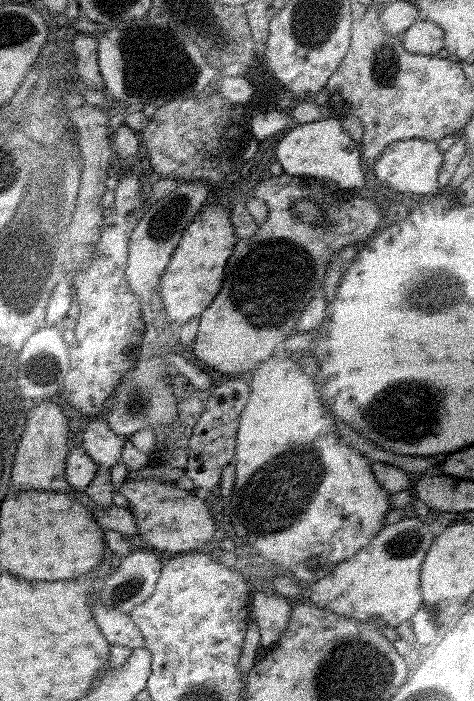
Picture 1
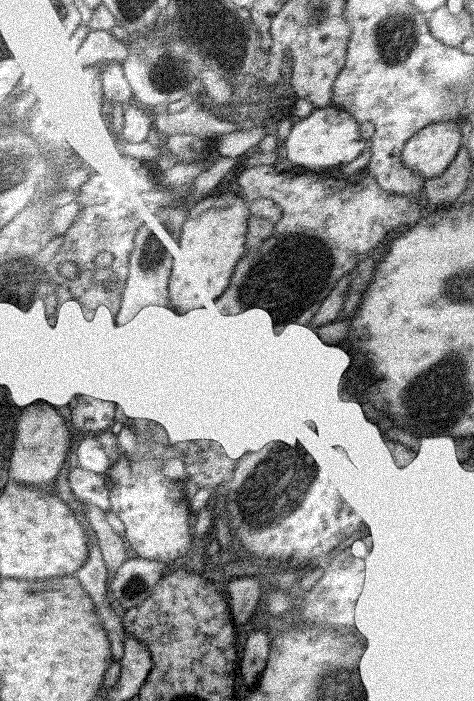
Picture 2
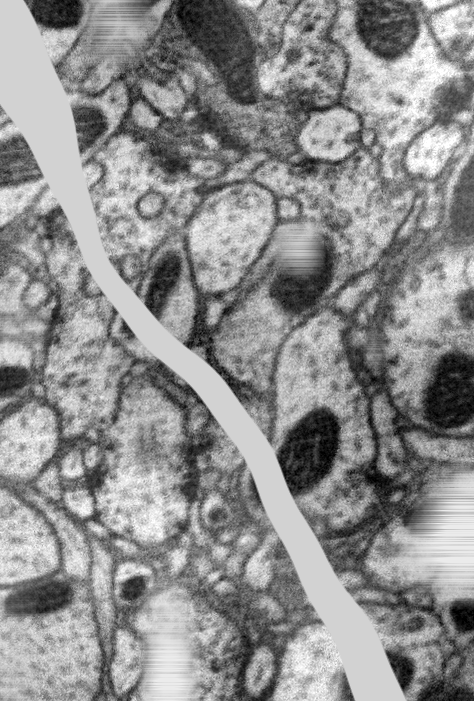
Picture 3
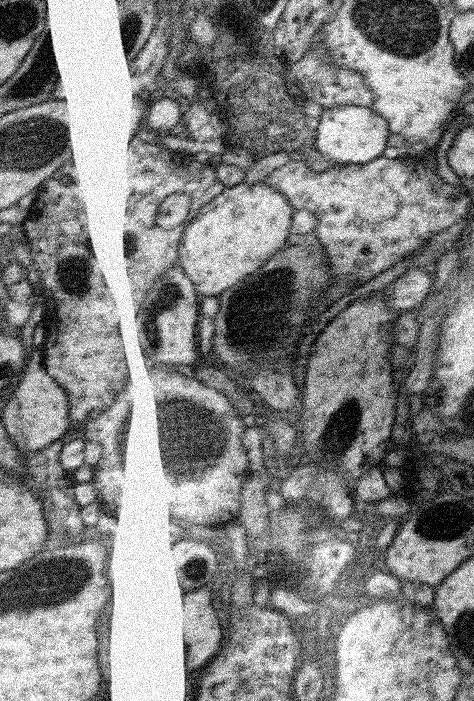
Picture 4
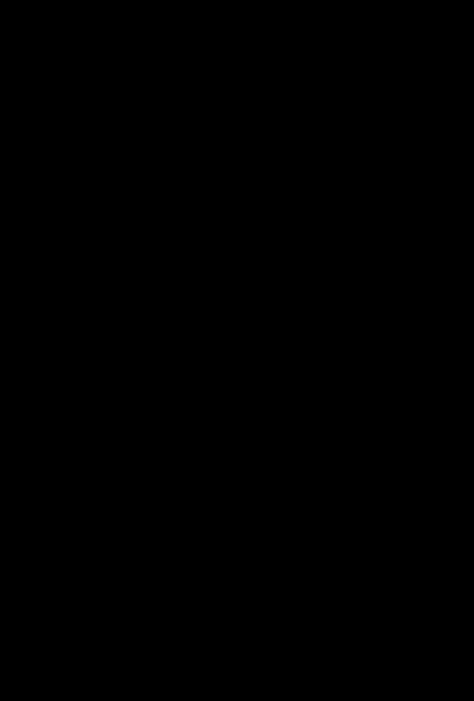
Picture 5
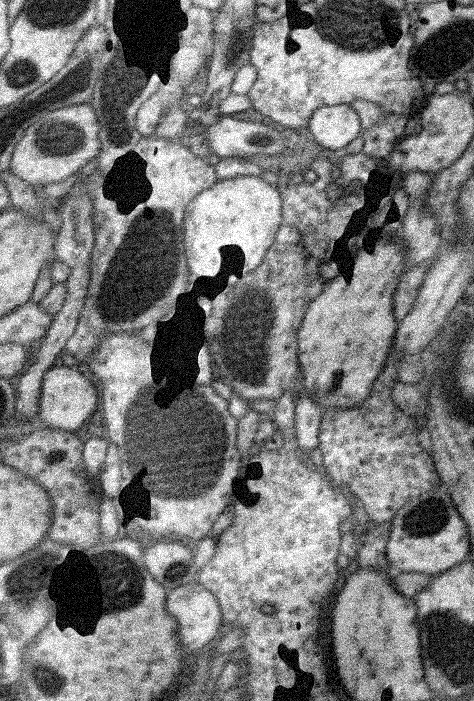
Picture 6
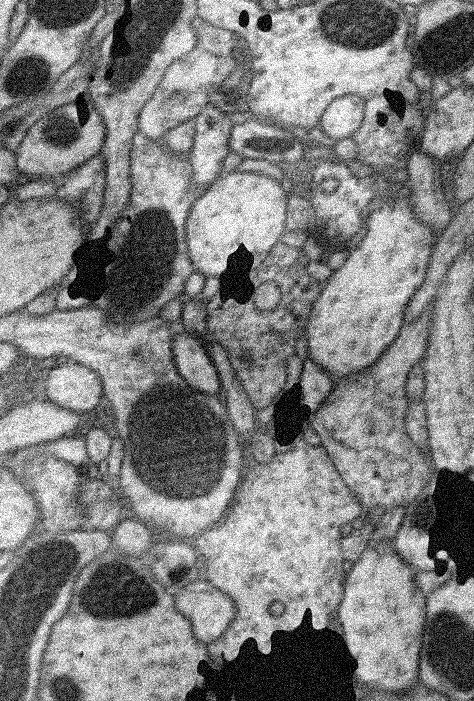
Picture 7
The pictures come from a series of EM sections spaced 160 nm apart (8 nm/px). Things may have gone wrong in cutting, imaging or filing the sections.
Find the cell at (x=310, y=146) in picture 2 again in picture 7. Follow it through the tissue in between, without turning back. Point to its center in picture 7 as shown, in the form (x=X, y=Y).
(x=344, y=118)

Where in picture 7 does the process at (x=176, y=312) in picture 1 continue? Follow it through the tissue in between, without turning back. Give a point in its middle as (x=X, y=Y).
(x=240, y=220)

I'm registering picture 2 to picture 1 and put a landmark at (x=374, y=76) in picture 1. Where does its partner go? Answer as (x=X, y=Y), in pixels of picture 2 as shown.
(x=387, y=67)

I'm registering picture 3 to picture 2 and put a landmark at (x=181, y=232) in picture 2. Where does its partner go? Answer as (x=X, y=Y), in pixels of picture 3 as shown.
(x=189, y=228)

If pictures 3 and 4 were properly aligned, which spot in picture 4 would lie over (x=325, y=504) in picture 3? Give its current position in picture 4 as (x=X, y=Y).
(x=344, y=510)

